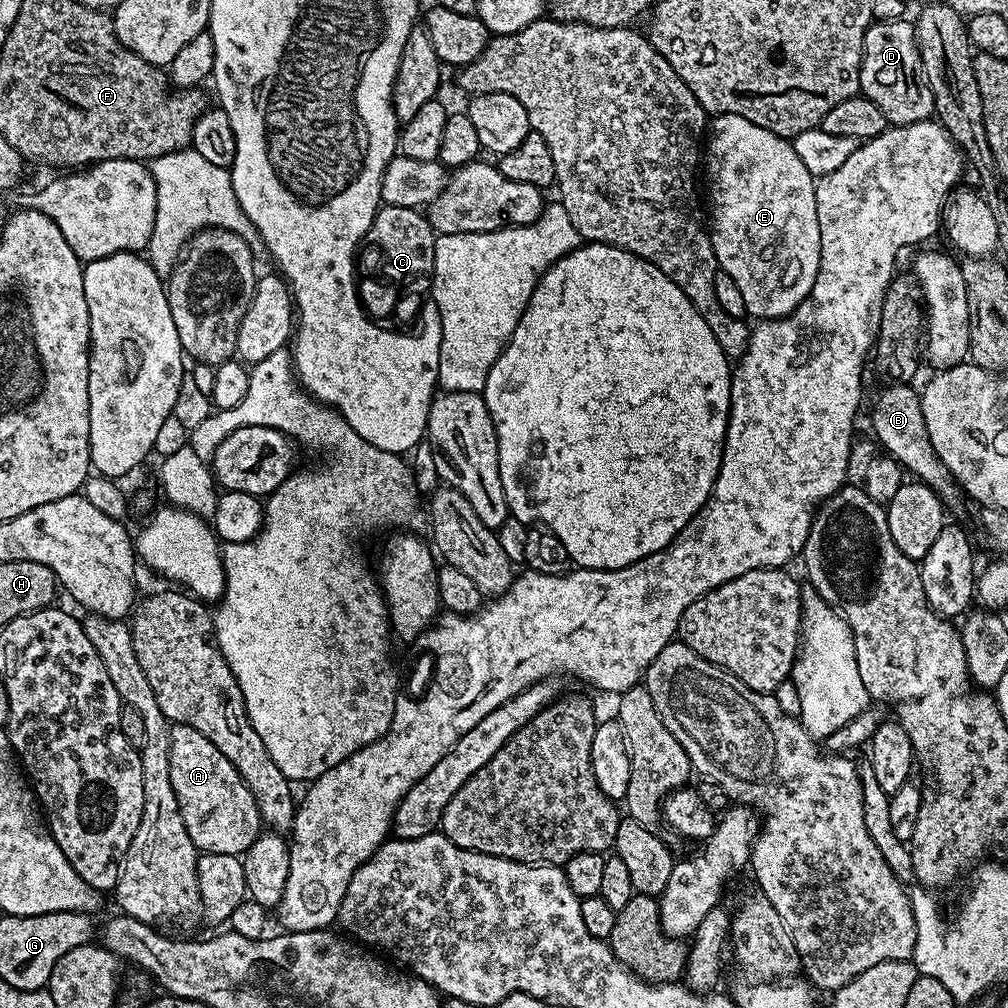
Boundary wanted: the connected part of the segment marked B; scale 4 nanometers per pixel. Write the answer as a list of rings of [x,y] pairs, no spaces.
[[[895,382],[887,385],[880,392],[876,405],[872,408],[872,432],[876,440],[881,444],[883,451],[897,460],[905,471],[912,472],[917,481],[935,490],[945,505],[952,506],[956,499],[961,499],[962,489],[956,483],[956,479],[946,470],[946,466],[938,458],[930,438],[926,434],[926,418],[922,418],[922,406],[917,389],[912,389],[911,383],[897,384]]]

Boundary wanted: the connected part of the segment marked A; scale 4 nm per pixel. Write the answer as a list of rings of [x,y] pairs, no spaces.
[[[172,724],[170,734],[170,786],[174,786],[174,794],[178,798],[178,806],[182,814],[182,822],[186,824],[186,834],[190,834],[190,842],[201,852],[210,854],[230,854],[243,857],[244,851],[256,841],[262,831],[260,811],[254,802],[254,794],[242,782],[238,770],[230,766],[230,758],[210,742],[198,730],[185,724]]]

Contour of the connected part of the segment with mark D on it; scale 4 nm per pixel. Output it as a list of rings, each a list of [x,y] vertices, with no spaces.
[[[908,18],[877,20],[866,30],[860,63],[860,91],[888,119],[889,125],[913,124],[934,116],[934,94],[924,76],[923,62],[916,46],[916,30]]]

